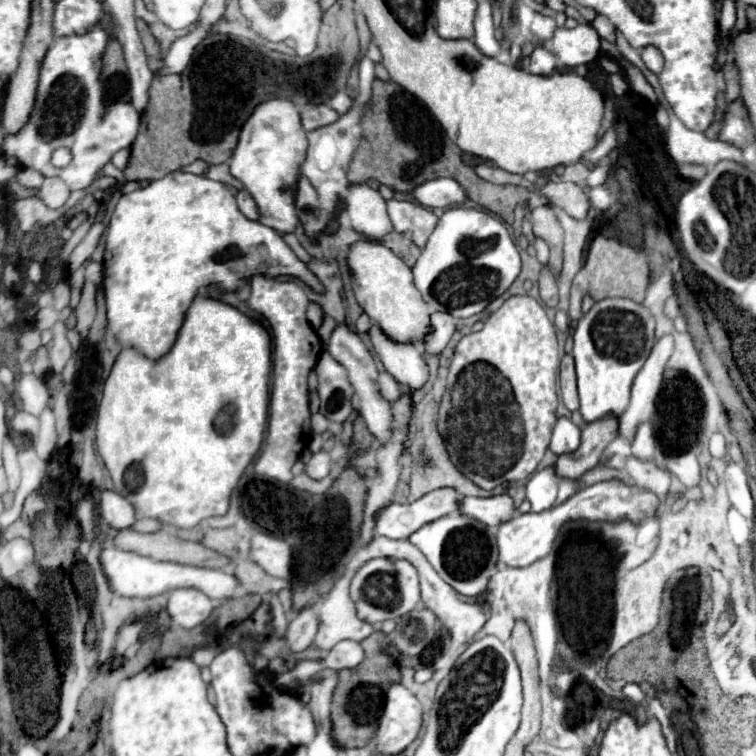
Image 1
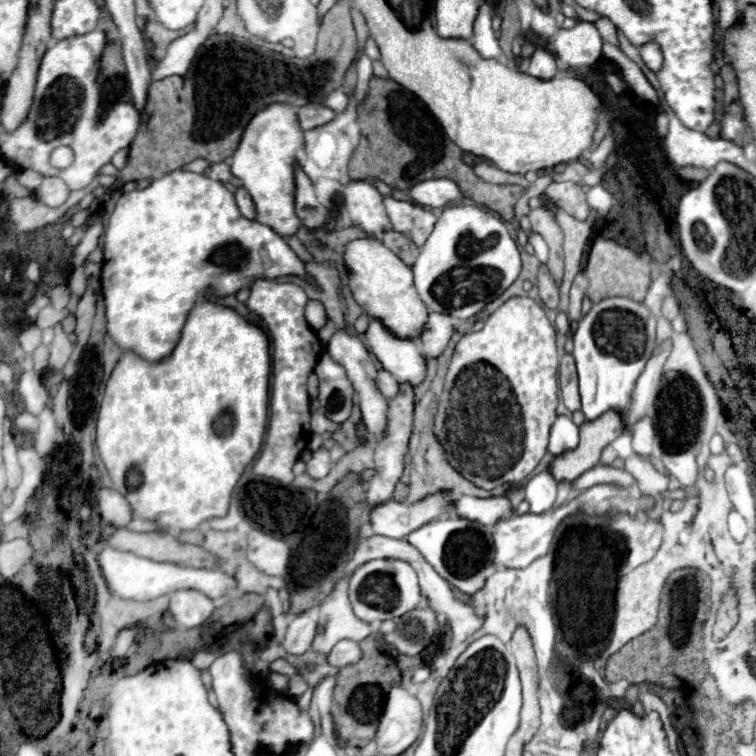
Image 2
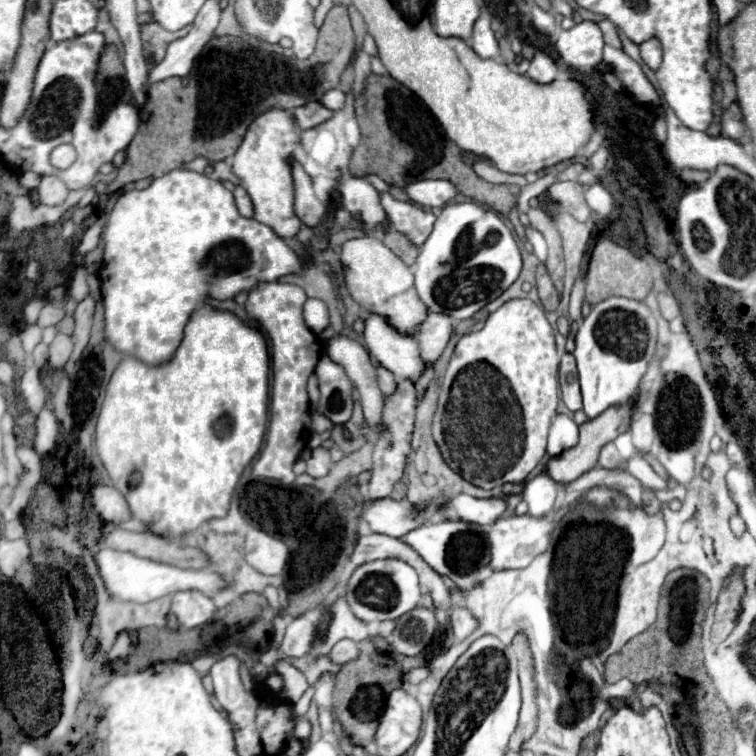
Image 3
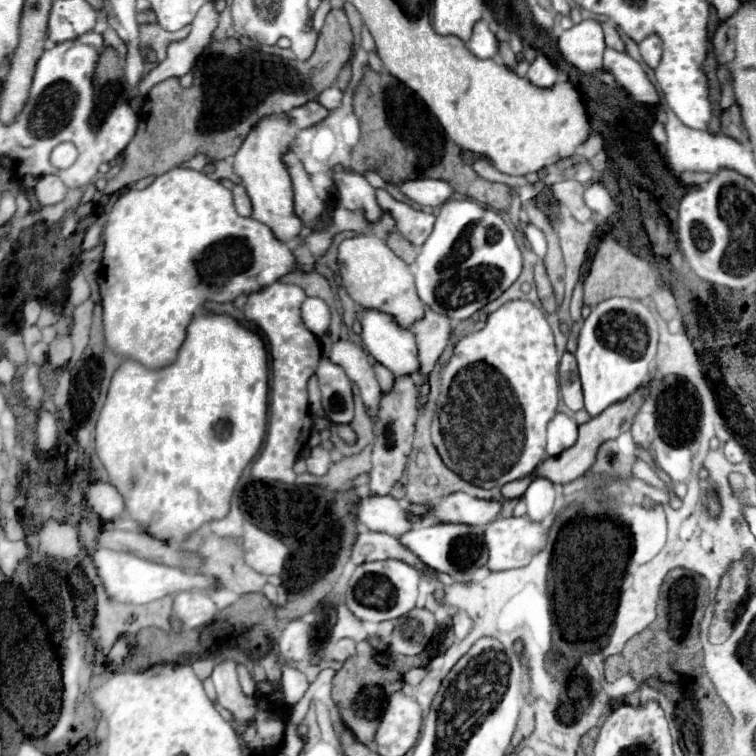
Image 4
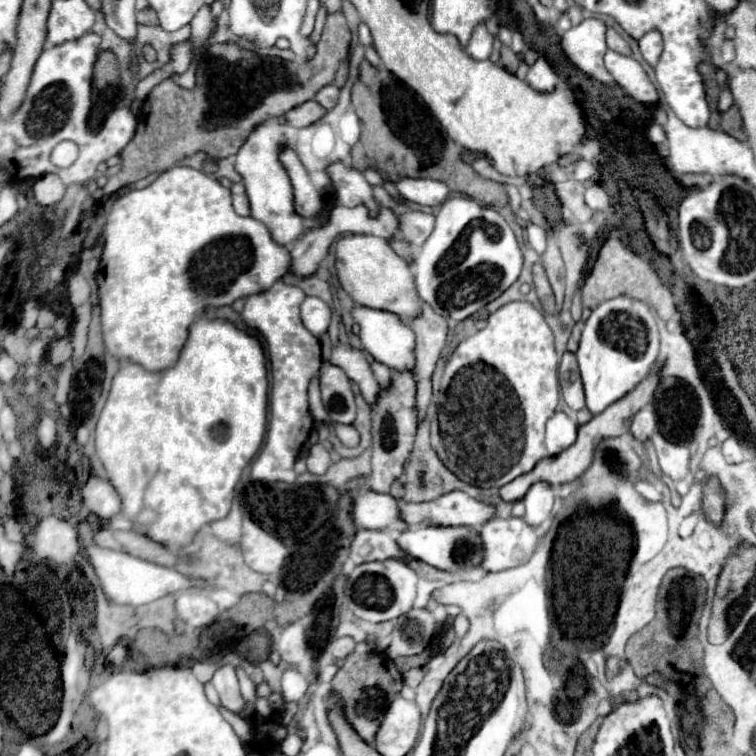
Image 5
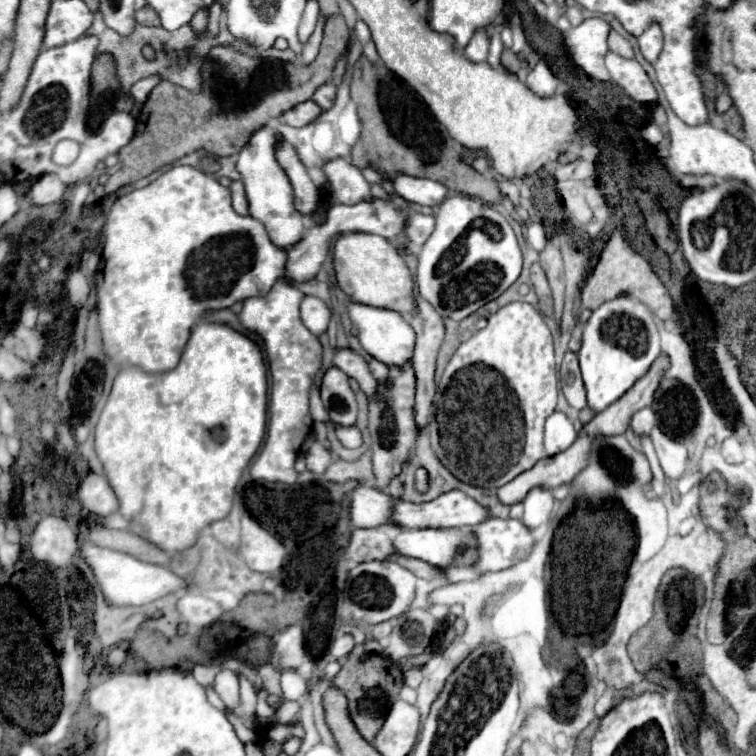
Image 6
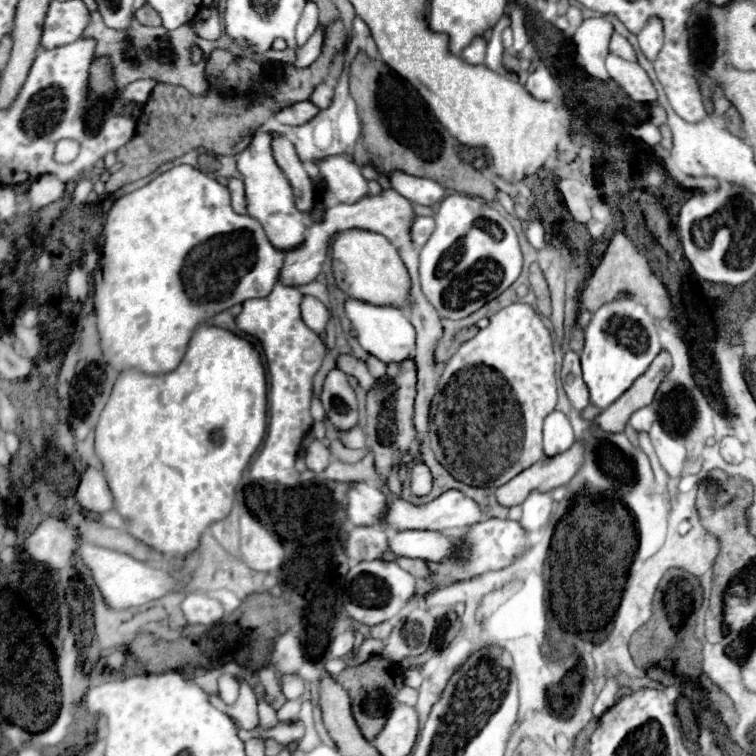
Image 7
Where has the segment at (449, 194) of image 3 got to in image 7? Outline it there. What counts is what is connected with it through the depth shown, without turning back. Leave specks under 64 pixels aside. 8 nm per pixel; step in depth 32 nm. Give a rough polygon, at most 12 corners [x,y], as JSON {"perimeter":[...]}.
{"perimeter":[[390,172],[396,192],[414,204],[434,206],[446,190],[428,178]]}

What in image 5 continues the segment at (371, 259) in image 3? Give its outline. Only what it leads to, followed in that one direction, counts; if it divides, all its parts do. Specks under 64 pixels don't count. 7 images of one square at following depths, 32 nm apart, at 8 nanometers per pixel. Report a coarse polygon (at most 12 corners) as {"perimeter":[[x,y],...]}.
{"perimeter":[[380,236],[336,244],[342,290],[360,306],[420,314],[414,276]]}

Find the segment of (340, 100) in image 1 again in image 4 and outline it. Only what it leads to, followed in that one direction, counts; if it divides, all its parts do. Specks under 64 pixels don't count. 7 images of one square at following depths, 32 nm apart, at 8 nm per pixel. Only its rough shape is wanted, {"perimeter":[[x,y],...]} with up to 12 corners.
{"perimeter":[[326,88],[316,98],[324,108],[334,110],[340,106],[342,92]]}

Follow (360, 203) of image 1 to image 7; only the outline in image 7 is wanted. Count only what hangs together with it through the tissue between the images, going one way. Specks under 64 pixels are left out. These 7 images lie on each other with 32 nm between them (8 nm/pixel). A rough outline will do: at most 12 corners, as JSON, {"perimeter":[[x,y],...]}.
{"perimeter":[[344,156],[318,160],[325,198],[353,204],[368,194],[360,168]]}

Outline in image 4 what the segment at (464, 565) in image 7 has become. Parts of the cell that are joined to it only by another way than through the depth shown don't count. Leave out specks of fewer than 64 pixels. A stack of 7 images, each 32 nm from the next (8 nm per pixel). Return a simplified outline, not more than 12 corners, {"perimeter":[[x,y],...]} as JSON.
{"perimeter":[[496,518],[484,530],[488,568],[526,566],[548,528]]}

